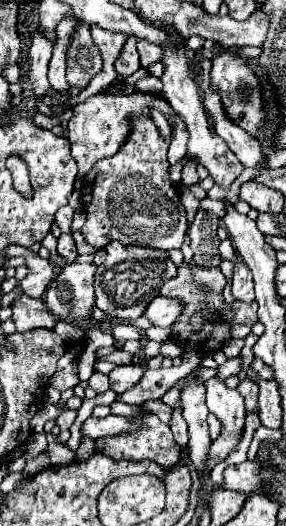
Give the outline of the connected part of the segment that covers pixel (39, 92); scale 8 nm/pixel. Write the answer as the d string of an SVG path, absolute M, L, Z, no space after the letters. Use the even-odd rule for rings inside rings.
M34 32L30 52L28 52L28 80L34 86L36 100L44 98L46 92L50 90L50 84L46 78L50 56L52 56L52 42L44 38L40 32Z

